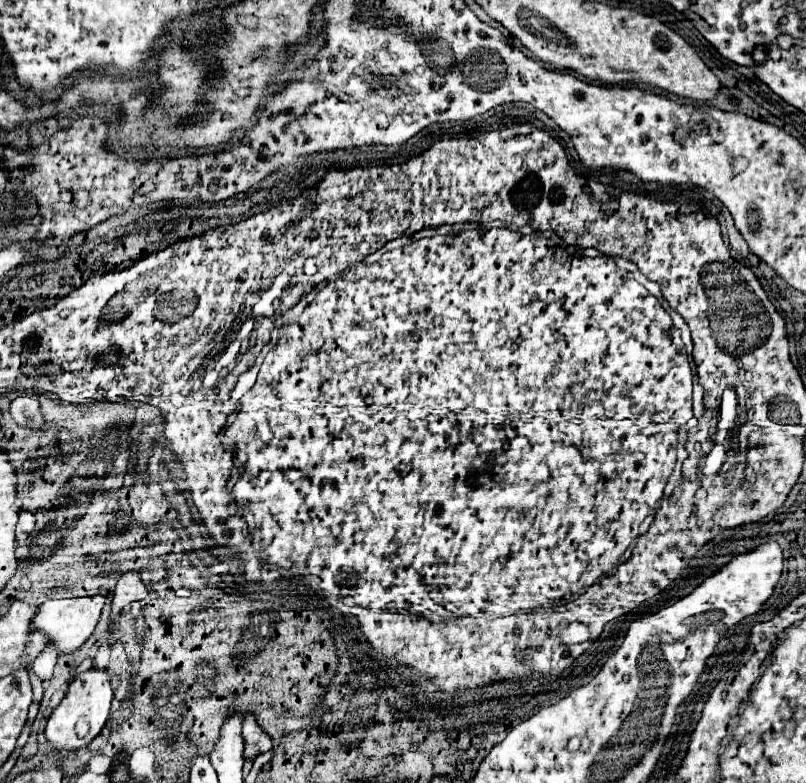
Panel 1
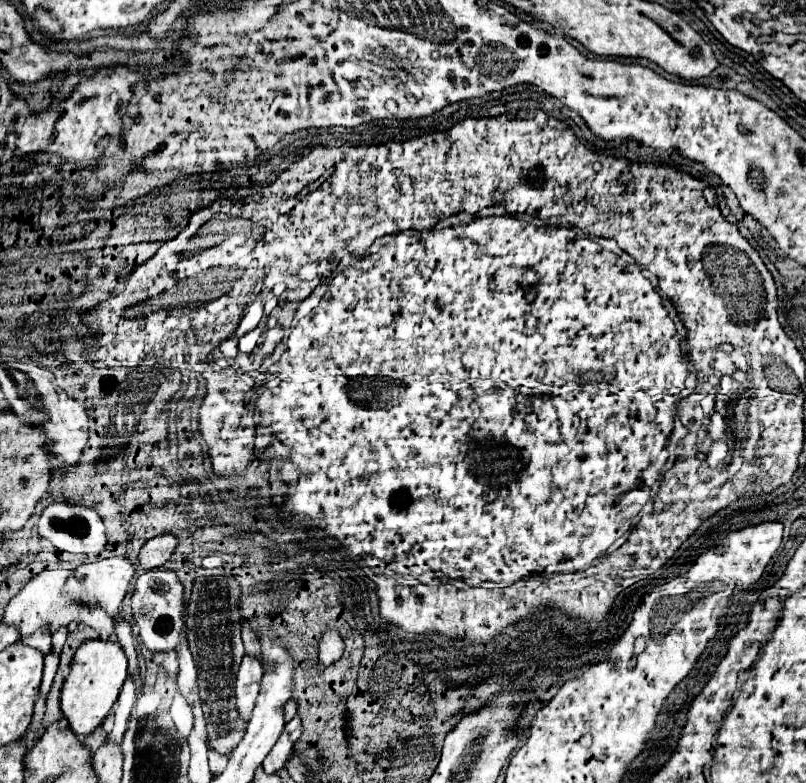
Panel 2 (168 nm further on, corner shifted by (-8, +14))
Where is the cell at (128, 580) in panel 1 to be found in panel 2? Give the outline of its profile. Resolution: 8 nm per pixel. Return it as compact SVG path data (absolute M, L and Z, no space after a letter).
M159 534L151 540L145 542L145 546L141 548L139 554L139 566L141 568L155 568L155 566L163 566L171 554L177 548L177 538L173 534Z

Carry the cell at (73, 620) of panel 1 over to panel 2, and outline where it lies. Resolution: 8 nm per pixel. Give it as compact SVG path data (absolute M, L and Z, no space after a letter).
M111 556L111 558L105 558L105 560L93 562L93 564L79 566L79 572L83 572L83 576L85 576L83 582L77 580L75 576L71 576L65 584L65 594L71 596L71 598L85 600L85 604L89 604L89 606L99 604L111 618L117 620L119 606L121 606L121 602L123 602L123 598L129 590L129 584L131 584L131 578L137 572L137 566L127 556Z

